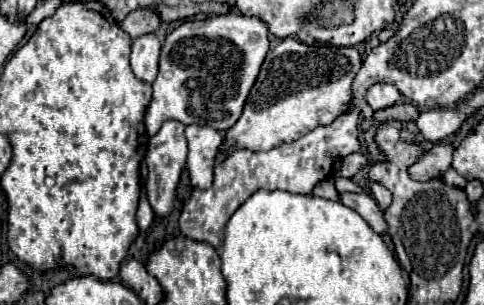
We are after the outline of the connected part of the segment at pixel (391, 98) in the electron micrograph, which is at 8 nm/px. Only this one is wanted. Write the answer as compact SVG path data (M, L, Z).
M374 84L374 86L368 90L368 96L366 96L368 104L370 104L374 110L392 106L392 104L396 104L400 98L402 98L402 94L400 94L398 88L392 86L392 84Z

